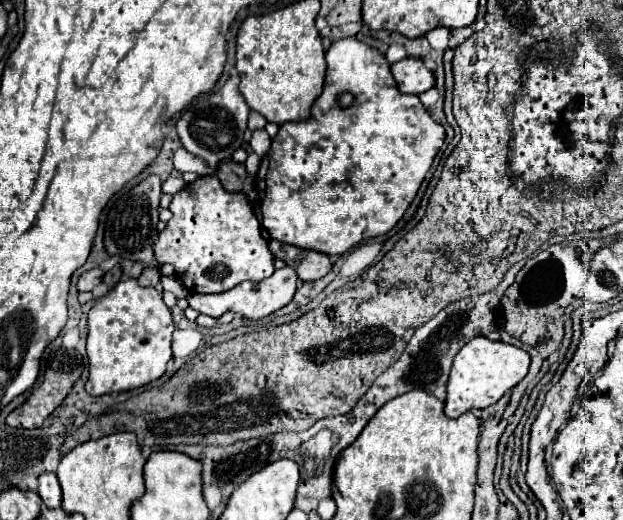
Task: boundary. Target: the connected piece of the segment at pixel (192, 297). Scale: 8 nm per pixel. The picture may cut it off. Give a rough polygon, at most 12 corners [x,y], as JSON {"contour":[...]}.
{"contour":[[284,266],[262,282],[220,294],[188,294],[206,316],[260,320],[284,308],[298,276]]}

